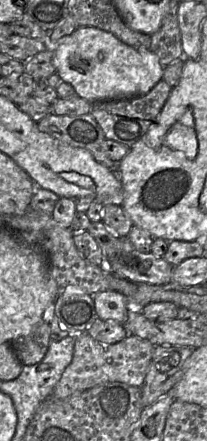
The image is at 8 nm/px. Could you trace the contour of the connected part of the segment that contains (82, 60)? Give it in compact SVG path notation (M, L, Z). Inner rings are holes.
M77 27L72 34L61 38L52 60L56 73L62 81L71 84L77 96L90 103L143 96L163 80L164 67L153 52L148 49L135 49L119 40L112 33L96 27Z

